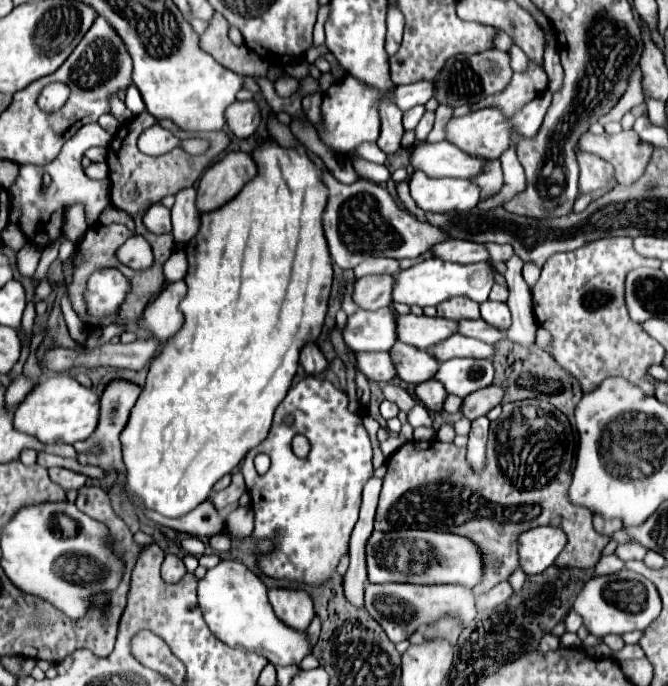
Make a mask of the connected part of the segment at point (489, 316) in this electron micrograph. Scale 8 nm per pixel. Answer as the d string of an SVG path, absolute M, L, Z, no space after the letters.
M491 300L483 302L481 318L499 330L507 330L511 326L511 312L509 312L509 306L503 302L491 302Z

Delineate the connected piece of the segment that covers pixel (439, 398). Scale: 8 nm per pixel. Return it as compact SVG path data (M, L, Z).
M427 380L427 382L419 384L419 386L415 386L415 396L419 398L419 402L425 404L427 410L439 412L441 406L443 406L443 400L447 396L447 392L443 390L443 386L439 386L439 382Z

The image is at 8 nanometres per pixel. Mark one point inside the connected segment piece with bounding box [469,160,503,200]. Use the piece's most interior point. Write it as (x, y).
(490, 181)

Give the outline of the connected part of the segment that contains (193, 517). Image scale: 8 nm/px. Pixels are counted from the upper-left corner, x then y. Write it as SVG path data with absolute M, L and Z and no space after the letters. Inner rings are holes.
M207 498L205 502L201 502L197 508L193 508L189 514L181 516L181 518L165 518L165 516L157 516L157 512L147 510L143 512L147 518L151 518L153 522L173 528L177 532L187 532L191 536L197 538L209 538L209 536L217 536L223 534L225 528L225 520L219 516L219 512L215 510L213 502Z

